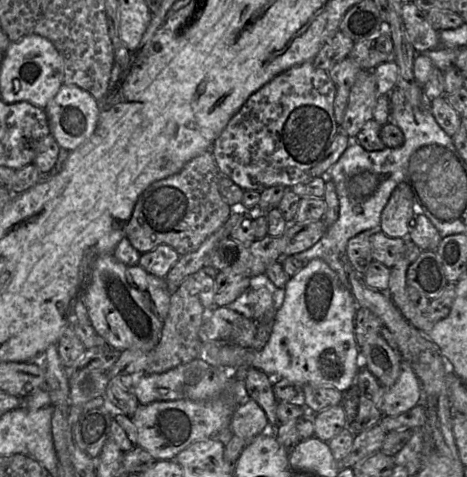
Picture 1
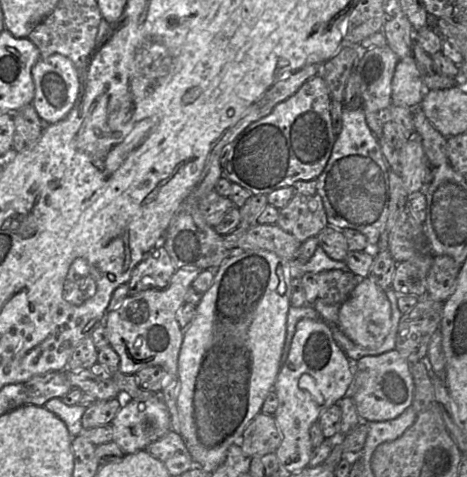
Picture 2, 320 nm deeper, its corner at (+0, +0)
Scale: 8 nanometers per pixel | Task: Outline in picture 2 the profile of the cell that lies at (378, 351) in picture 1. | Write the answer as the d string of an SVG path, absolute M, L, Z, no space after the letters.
M371 274L362 279L348 299L341 304L338 327L346 337L363 348L379 347L388 335L391 327L391 304L386 292L375 283Z

